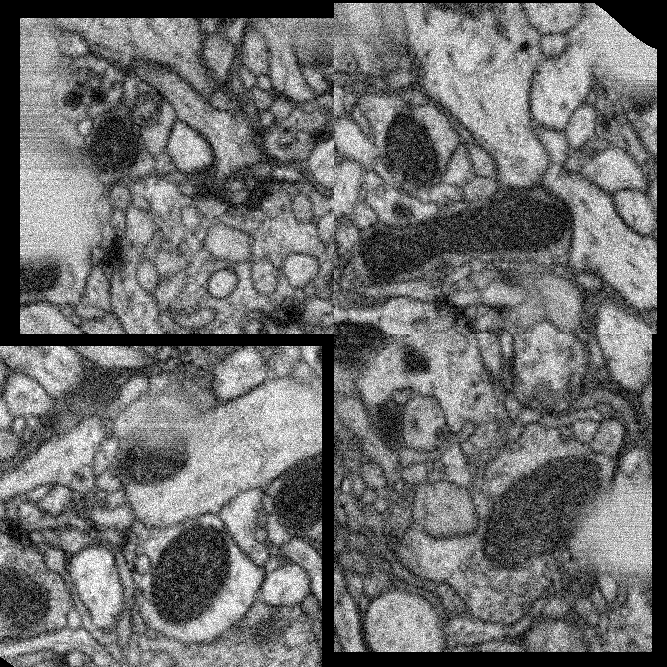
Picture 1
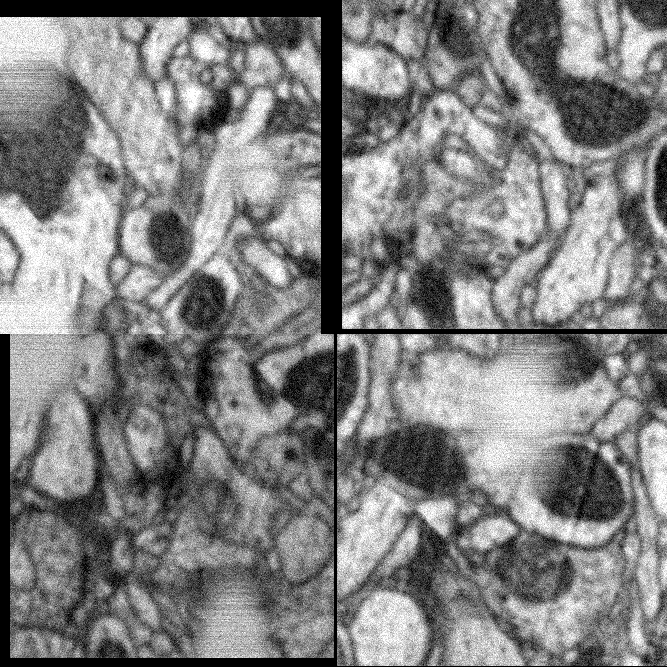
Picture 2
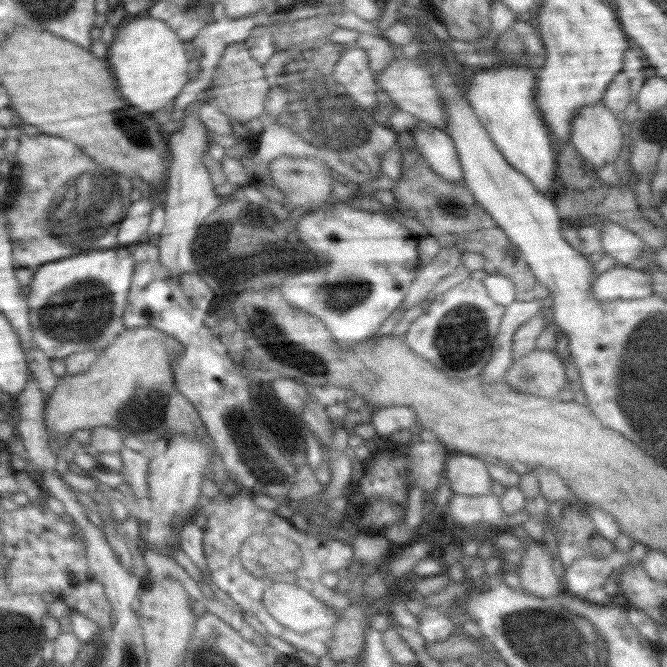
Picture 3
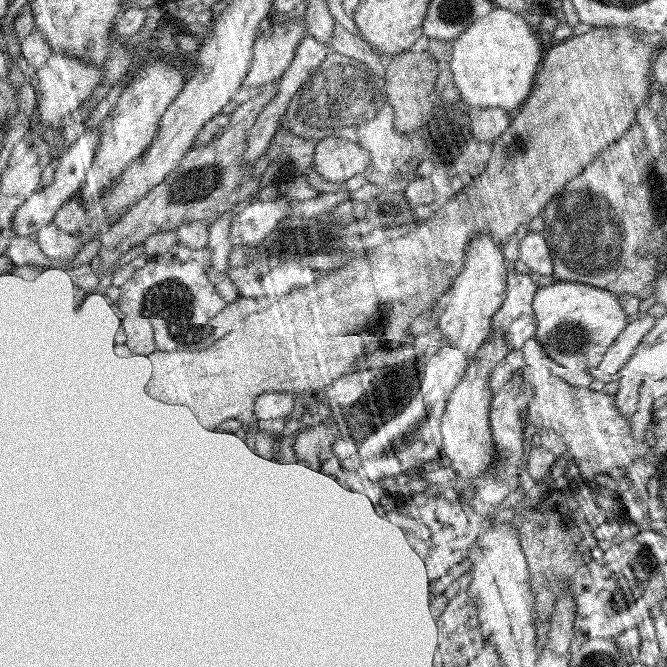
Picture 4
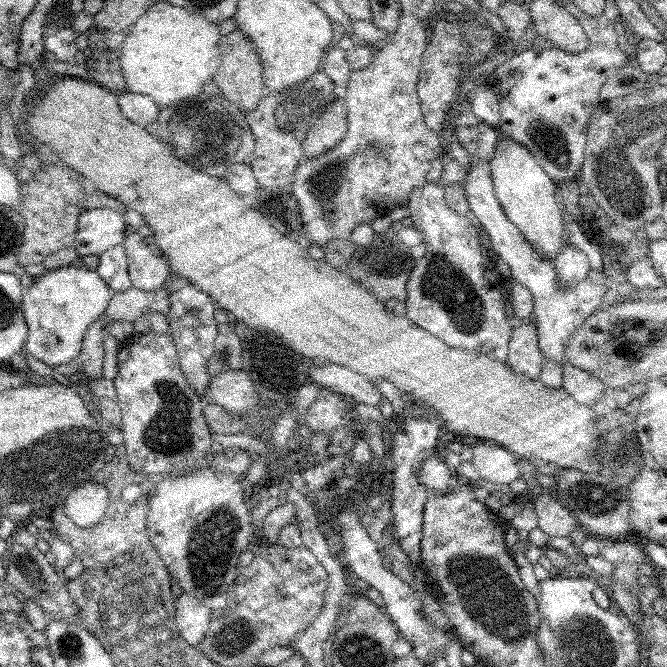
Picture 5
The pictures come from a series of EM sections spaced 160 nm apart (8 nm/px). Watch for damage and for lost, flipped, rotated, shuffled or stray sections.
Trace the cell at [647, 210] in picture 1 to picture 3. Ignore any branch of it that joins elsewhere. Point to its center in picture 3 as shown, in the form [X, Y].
[592, 132]

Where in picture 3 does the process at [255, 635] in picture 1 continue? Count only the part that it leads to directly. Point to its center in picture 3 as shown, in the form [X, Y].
[59, 204]

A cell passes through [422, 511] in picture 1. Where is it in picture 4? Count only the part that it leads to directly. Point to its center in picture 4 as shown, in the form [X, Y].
[410, 80]

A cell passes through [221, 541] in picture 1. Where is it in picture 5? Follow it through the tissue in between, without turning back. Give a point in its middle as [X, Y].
[62, 304]

